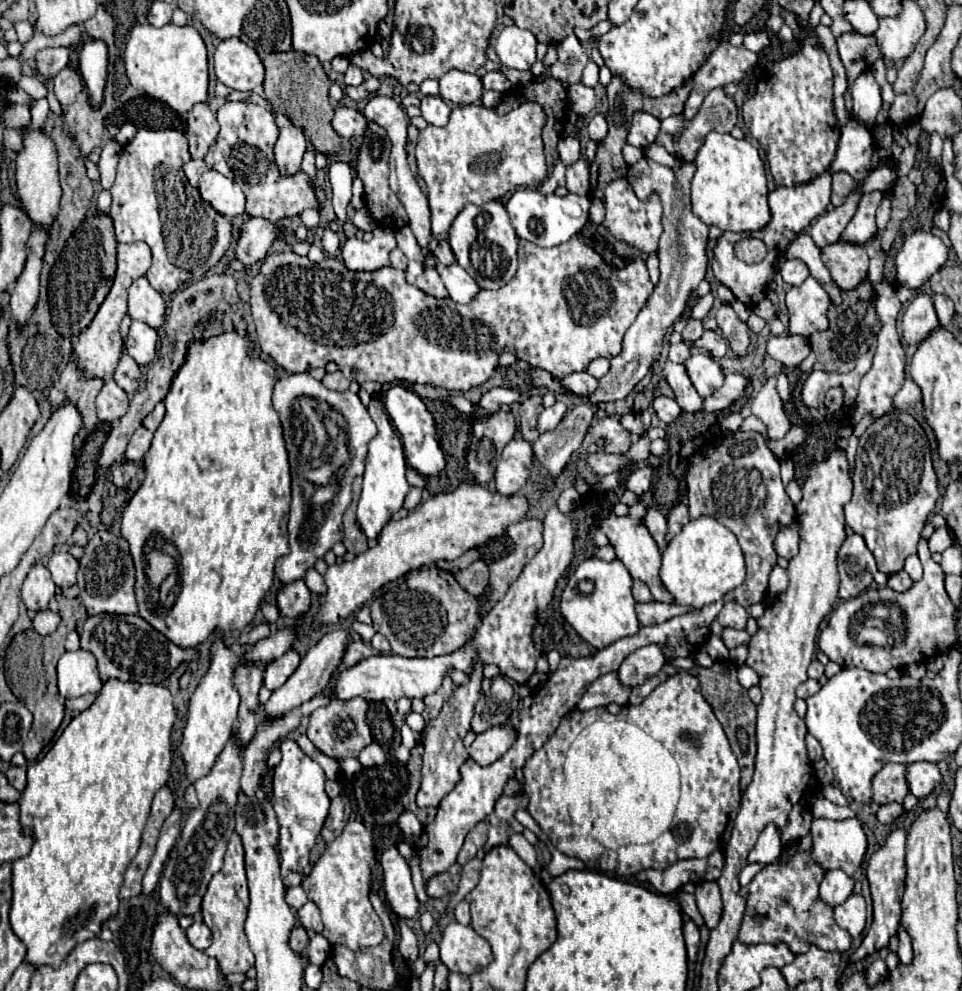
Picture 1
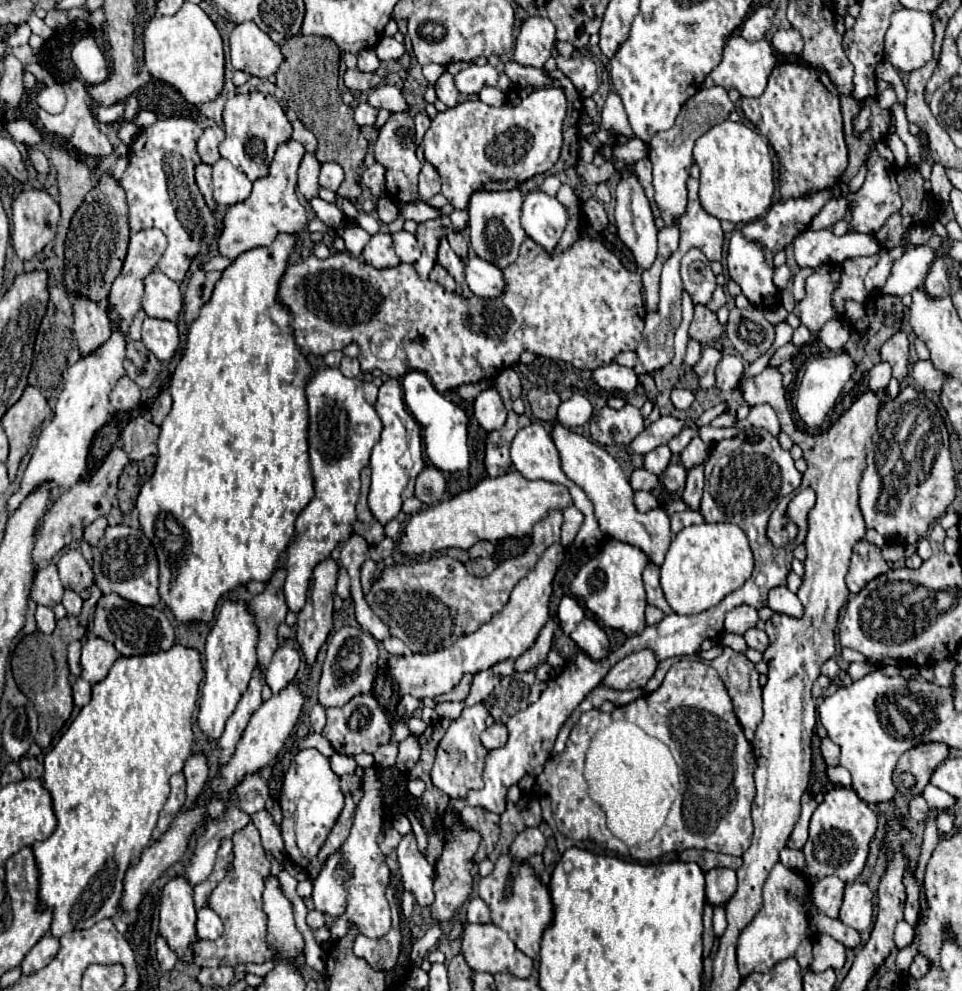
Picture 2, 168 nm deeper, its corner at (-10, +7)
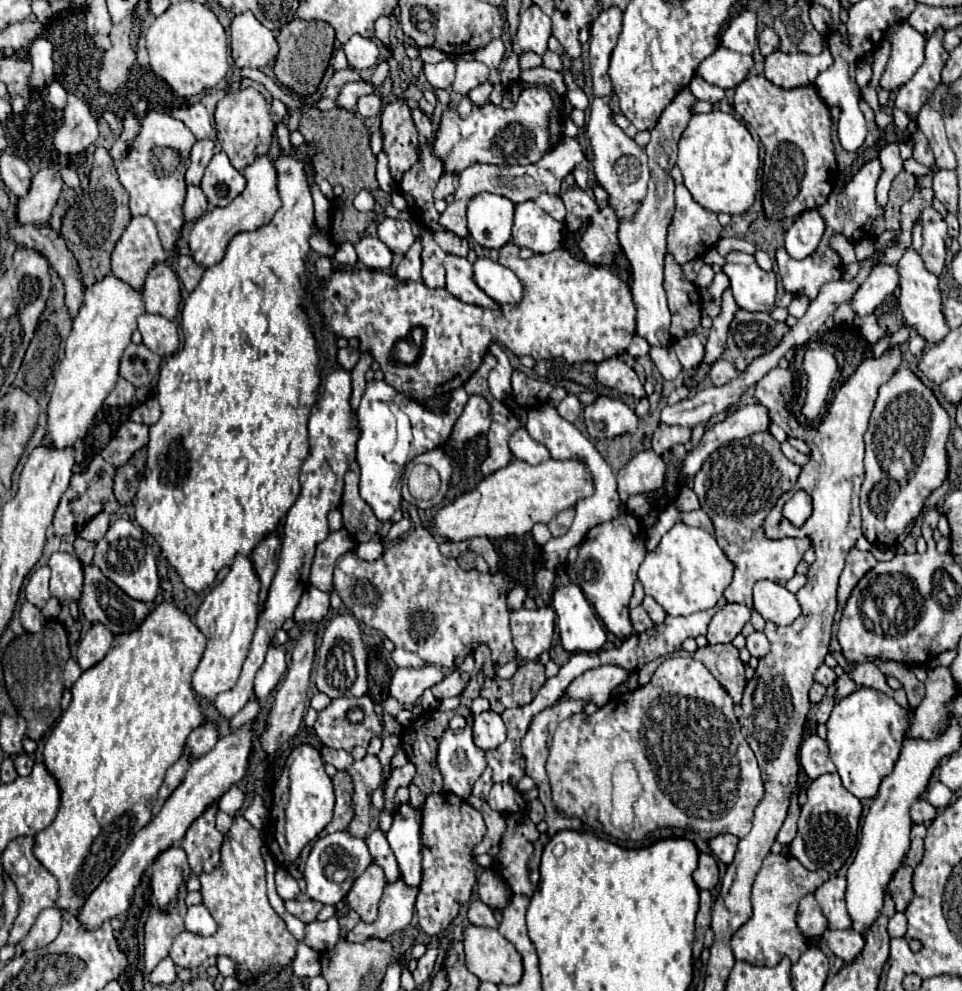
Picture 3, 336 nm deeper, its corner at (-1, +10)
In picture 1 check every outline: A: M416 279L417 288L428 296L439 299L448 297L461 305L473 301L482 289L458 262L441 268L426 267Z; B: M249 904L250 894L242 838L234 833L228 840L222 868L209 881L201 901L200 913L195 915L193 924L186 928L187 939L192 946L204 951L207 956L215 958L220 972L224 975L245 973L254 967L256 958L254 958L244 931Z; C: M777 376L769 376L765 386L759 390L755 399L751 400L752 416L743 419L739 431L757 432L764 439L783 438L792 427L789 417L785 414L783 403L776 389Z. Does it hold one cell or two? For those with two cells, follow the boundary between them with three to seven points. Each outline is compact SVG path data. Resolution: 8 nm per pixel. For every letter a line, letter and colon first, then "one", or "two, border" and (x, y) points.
A: two, border (439, 268), (439, 277), (448, 296)
B: two, border (199, 914), (202, 922), (211, 932), (210, 943), (203, 950)
C: two, border (752, 416), (754, 415), (762, 423), (768, 438)

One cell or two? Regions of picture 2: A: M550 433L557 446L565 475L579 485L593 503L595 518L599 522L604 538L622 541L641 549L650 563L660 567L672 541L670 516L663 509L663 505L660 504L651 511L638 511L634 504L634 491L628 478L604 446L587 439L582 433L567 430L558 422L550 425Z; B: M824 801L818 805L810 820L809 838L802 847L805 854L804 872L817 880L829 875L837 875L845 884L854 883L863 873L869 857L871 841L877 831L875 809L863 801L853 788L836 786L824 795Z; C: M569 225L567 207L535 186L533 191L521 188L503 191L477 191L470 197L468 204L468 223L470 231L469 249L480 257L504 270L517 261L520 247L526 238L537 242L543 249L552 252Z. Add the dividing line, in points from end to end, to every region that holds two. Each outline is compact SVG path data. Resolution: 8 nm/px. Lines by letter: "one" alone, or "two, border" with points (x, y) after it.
A: one
B: one
C: two, border (524, 193), (519, 222), (528, 237)

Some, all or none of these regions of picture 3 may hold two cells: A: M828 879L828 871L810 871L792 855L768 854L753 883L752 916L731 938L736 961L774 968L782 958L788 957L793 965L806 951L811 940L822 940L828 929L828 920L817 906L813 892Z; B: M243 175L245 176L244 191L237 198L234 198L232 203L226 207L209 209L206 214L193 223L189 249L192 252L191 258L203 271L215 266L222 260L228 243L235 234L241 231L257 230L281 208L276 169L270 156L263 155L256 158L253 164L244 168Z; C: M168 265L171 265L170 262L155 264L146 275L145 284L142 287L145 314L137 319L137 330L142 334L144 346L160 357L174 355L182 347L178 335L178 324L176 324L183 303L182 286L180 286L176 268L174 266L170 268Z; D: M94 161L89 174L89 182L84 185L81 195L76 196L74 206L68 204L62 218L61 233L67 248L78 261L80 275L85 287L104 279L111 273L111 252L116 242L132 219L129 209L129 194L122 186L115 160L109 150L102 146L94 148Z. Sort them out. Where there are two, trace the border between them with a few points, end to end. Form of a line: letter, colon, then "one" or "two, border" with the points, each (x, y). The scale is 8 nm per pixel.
A: two, border (812, 893), (809, 892), (799, 900), (795, 916), (797, 928), (809, 942)
B: one
C: two, border (145, 313), (163, 315), (175, 322)
D: one

